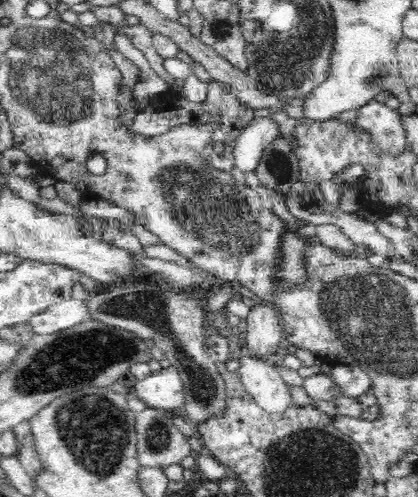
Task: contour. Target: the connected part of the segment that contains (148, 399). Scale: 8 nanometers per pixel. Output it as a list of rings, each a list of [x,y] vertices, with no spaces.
[[[172,365],[137,380],[131,391],[148,408],[170,411],[185,404],[182,379],[178,369]]]

